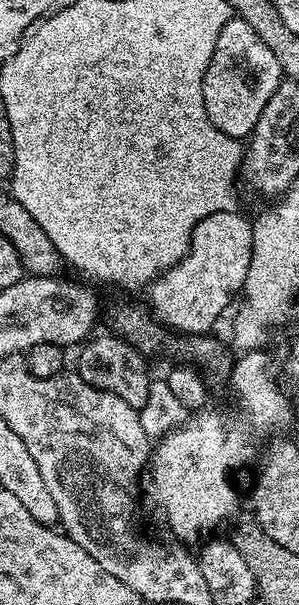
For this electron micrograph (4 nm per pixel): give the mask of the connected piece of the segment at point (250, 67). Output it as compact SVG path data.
M233 16L224 23L212 46L212 58L204 69L202 100L206 116L214 128L226 132L226 136L244 140L251 135L262 116L262 108L270 104L270 96L280 87L282 71L278 56L258 40L258 32L250 24Z

